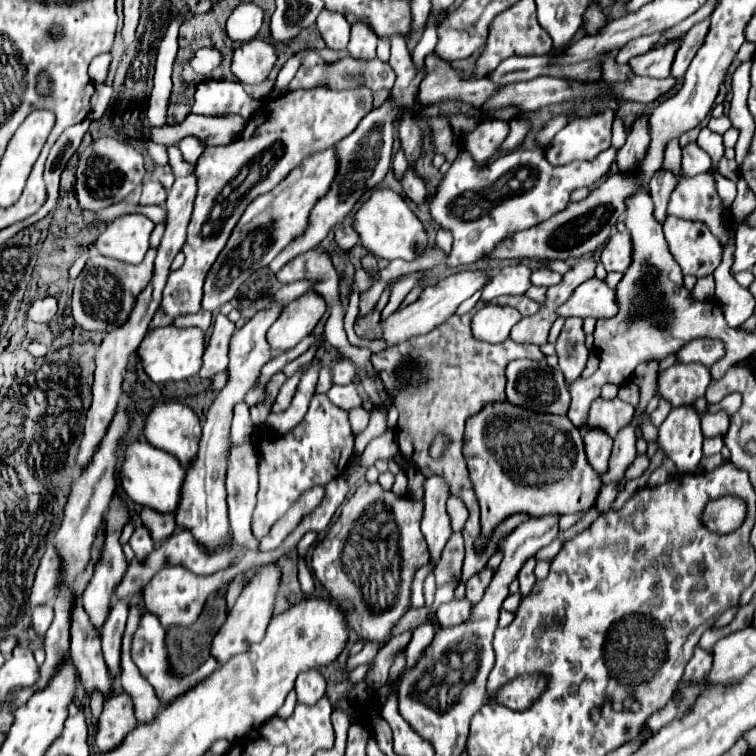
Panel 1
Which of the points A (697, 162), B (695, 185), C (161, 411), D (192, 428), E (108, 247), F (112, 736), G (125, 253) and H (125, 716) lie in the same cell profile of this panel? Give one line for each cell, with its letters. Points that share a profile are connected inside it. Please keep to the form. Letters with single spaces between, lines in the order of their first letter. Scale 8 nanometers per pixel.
A
B
C D
E G
F H

